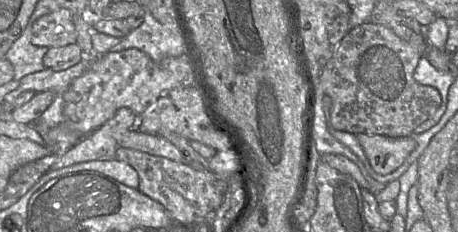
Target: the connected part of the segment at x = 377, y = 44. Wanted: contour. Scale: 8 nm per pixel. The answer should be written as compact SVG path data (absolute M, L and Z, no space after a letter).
M366 22L349 30L320 75L321 88L332 101L332 127L352 134L393 138L412 136L415 129L428 120L441 104L441 95L436 88L419 84L413 77L421 57L422 54L413 46L383 25Z

